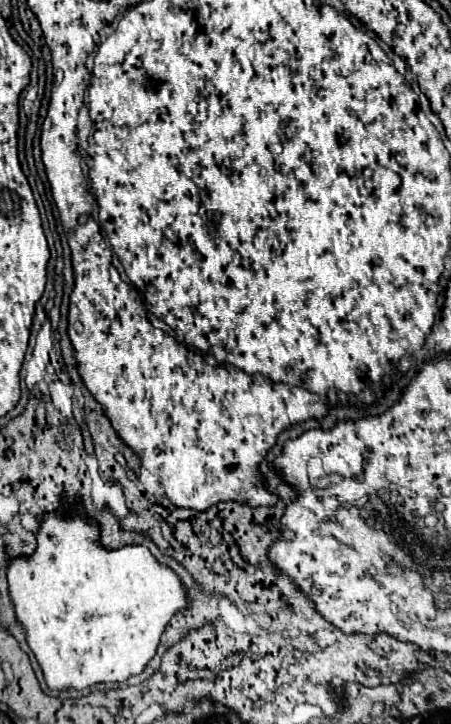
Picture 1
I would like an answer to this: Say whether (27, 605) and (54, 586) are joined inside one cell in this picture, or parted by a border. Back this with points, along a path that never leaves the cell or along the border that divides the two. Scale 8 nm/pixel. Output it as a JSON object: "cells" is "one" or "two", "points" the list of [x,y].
{"cells":"one","points":[[38,595]]}

